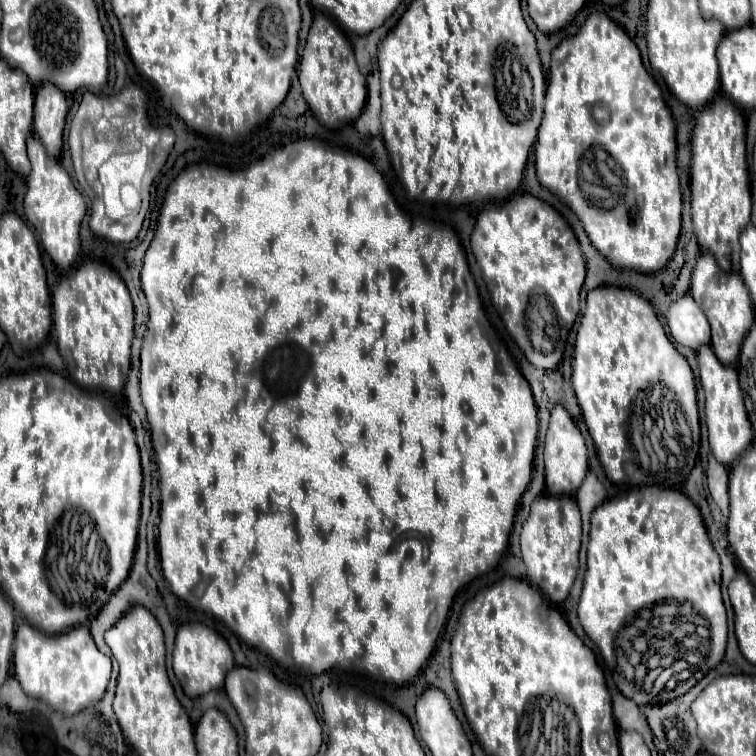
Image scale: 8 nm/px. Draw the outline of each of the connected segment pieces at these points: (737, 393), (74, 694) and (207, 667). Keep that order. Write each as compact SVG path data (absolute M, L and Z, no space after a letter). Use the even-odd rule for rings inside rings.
M708 344L698 348L700 362L700 382L706 394L706 424L710 434L710 448L718 462L730 466L752 442L752 424L748 422L748 412L744 406L744 394L736 378L734 366L724 366Z
M24 622L16 630L14 640L16 678L20 680L28 696L48 702L54 710L62 714L74 716L94 700L100 700L110 680L110 672L112 672L110 658L96 648L90 630L84 626L72 628L68 634L44 634L42 630L36 630L28 622Z
M186 622L178 628L176 648L174 648L174 674L188 696L200 696L212 688L222 688L228 668L234 666L234 656L228 642L210 626L202 622Z

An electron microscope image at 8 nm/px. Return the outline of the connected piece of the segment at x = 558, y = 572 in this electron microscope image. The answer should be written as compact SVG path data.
M542 494L532 502L532 512L522 526L520 534L520 548L522 560L528 568L528 582L542 590L542 594L554 602L562 604L574 584L578 572L578 552L582 542L582 520L578 502L572 496L560 494L550 496Z

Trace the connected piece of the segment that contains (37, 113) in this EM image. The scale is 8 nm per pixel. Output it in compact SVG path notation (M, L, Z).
M44 82L36 90L34 104L34 132L42 138L48 154L56 158L62 148L62 132L68 114L66 96L52 82Z

